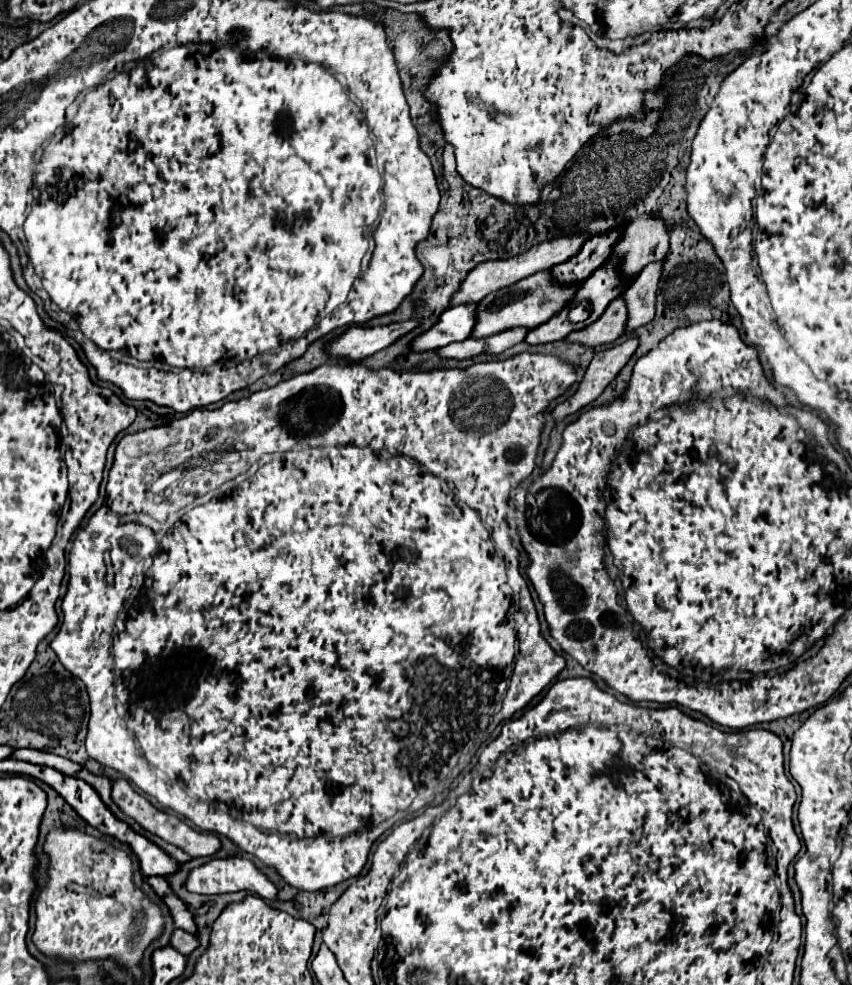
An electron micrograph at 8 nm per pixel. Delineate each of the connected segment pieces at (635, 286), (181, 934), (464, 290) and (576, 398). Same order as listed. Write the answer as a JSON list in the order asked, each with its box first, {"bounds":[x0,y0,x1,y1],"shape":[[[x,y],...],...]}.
[{"bounds":[622,260,664,332],"shape":[[[664,260],[648,264],[632,282],[632,286],[622,294],[628,300],[628,332],[634,332],[636,328],[648,324],[654,320],[656,314],[656,292],[658,282],[662,276]]]},{"bounds":[172,930,198,954],"shape":[[[174,930],[172,934],[172,948],[176,948],[180,954],[192,954],[196,948],[198,948],[198,938],[186,930]]]},{"bounds":[450,232,588,306],"shape":[[[578,232],[578,234],[572,234],[572,236],[560,236],[560,238],[554,238],[554,240],[546,240],[546,242],[540,242],[536,246],[532,246],[528,252],[524,254],[518,254],[518,256],[512,256],[508,260],[494,260],[494,262],[482,262],[478,264],[468,276],[466,280],[462,282],[460,286],[460,292],[454,294],[452,298],[452,304],[450,306],[456,306],[456,304],[468,304],[468,302],[480,302],[484,296],[488,296],[490,292],[496,292],[500,288],[508,288],[512,284],[516,284],[518,280],[522,278],[528,278],[544,268],[552,268],[556,264],[564,264],[566,260],[570,260],[572,256],[576,256],[582,248],[582,244],[588,240],[588,232]]]},{"bounds":[552,336,638,420],"shape":[[[634,336],[634,338],[624,340],[622,344],[616,344],[612,348],[606,348],[594,354],[586,370],[586,376],[580,382],[578,392],[572,394],[570,400],[564,400],[562,404],[558,404],[552,416],[556,420],[564,420],[568,414],[574,414],[580,408],[594,402],[604,392],[604,388],[618,376],[618,372],[626,366],[626,362],[632,358],[636,348],[638,348],[638,338]]]}]

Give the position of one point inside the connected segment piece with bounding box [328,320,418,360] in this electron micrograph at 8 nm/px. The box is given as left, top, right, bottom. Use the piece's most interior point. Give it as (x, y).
(358, 342)

